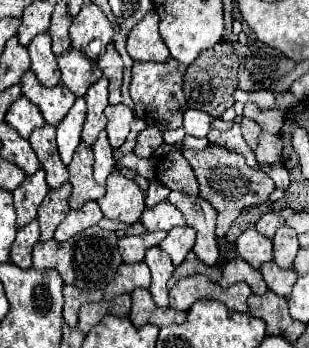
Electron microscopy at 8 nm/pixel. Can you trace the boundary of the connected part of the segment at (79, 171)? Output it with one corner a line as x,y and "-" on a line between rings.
82,141
74,153
72,163
68,165
70,183
74,187
70,201
68,201
72,209
80,209
86,201
96,201
106,193
106,189
94,181
92,163
94,163
92,147

